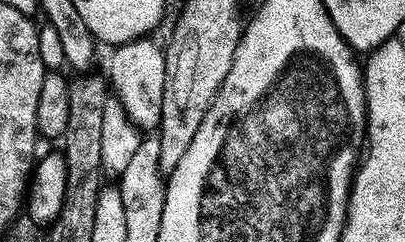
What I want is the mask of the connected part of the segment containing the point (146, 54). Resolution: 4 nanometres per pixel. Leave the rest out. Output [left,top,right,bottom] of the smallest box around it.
[107,38,166,130]

